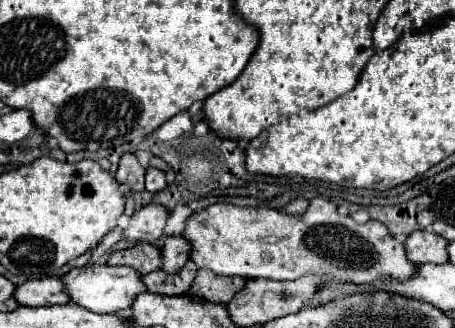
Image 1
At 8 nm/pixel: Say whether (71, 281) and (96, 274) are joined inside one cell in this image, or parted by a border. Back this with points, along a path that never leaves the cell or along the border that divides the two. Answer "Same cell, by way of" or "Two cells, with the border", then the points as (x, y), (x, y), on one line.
Same cell, by way of (85, 284)

